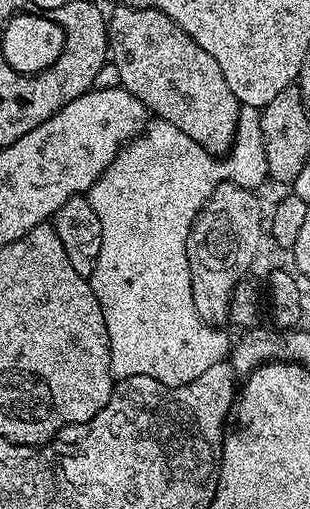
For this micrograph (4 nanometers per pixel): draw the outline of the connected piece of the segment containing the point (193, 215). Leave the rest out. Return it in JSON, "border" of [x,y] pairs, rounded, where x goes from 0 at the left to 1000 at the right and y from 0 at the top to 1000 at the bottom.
{"border":[[[781,208],[765,240],[765,269],[752,277],[723,312],[713,314],[687,306],[677,297],[655,293],[603,261],[587,261],[581,253],[565,253],[565,246],[494,238],[471,248],[468,255],[435,273],[416,275],[387,297],[358,324],[313,350],[306,363],[281,377],[281,389],[294,411],[306,411],[306,426],[319,426],[326,436],[326,487],[306,513],[306,528],[297,540],[284,542],[294,568],[332,607],[332,631],[345,631],[345,654],[352,656],[352,684],[358,686],[358,709],[365,711],[365,733],[381,747],[406,745],[426,737],[471,737],[500,741],[513,749],[548,756],[610,756],[645,737],[671,739],[684,731],[697,713],[729,711],[732,699],[745,690],[745,666],[723,658],[723,648],[703,646],[684,635],[661,635],[655,623],[629,607],[629,583],[616,576],[616,528],[603,513],[603,481],[610,454],[623,446],[623,436],[635,432],[635,422],[648,415],[648,405],[681,387],[681,379],[719,356],[748,356],[777,367],[829,371],[842,358],[858,358],[868,334],[861,332],[861,301],[855,299],[855,281],[848,277],[848,253],[842,251],[842,220],[826,210]]]}

